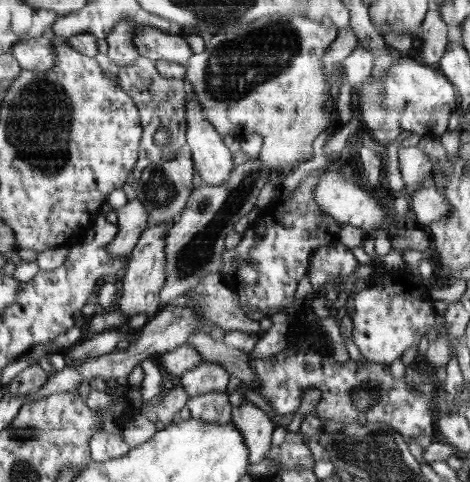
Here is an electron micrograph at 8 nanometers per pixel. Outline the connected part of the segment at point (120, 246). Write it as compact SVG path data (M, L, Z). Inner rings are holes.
M137 199L127 202L122 208L116 210L118 214L118 230L114 240L107 244L107 251L113 256L129 256L134 250L140 235L148 224L148 213L146 207Z

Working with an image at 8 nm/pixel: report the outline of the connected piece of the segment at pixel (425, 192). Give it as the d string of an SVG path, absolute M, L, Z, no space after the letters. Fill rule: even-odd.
M433 176L428 177L424 183L418 185L419 191L413 189L409 198L410 208L415 211L414 214L420 227L430 226L444 219L452 209L445 196L436 189L436 183Z

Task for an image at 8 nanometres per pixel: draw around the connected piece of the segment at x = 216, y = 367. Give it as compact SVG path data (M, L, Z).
M218 362L200 363L191 371L186 371L176 379L190 397L209 392L226 392L230 374Z

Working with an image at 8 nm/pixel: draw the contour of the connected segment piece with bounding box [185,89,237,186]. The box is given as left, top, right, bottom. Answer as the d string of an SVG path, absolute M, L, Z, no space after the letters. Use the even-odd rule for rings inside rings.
M191 89L188 90L190 93L185 106L186 147L192 154L195 171L198 171L204 185L220 186L228 181L237 162L226 148L222 136L205 119L203 108L195 100Z

